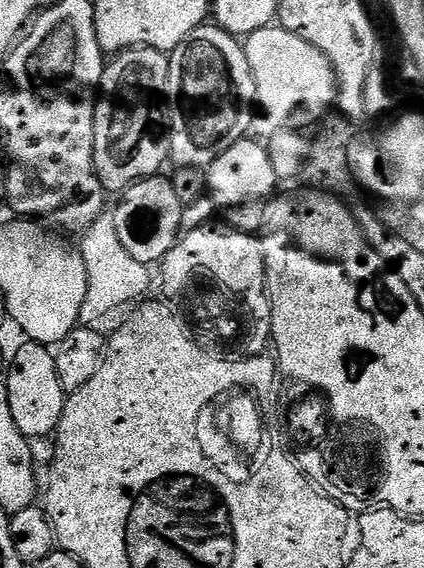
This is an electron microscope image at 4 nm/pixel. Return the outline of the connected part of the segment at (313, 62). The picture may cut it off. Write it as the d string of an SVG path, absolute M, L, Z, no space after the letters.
M280 26L260 28L244 37L243 47L257 91L255 104L259 115L255 128L266 138L290 130L305 130L301 128L315 123L332 104L334 107L338 103L337 75L329 56L311 46L311 42L299 38L299 34Z

